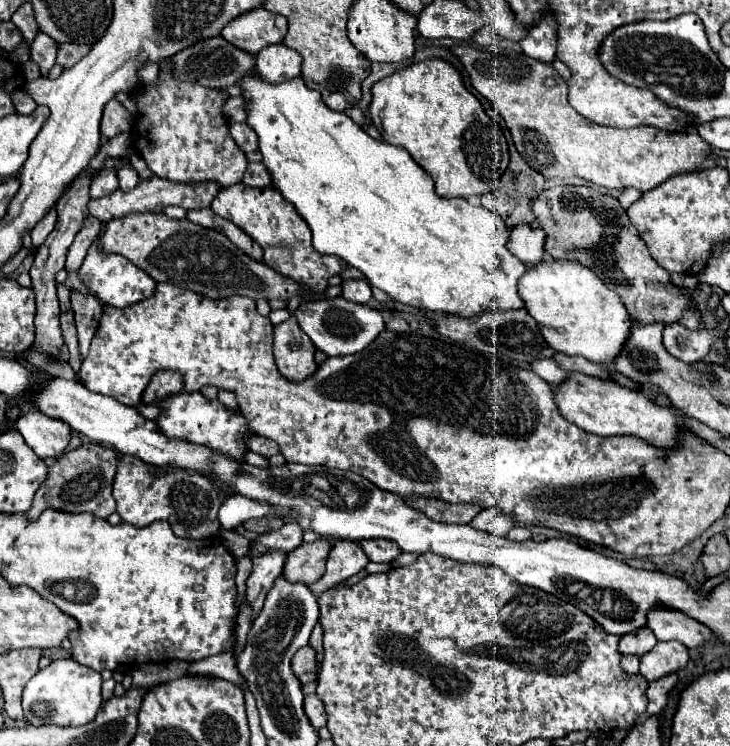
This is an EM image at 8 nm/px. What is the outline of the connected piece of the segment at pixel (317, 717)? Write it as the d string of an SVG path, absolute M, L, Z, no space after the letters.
M307 694L305 696L305 704L303 704L303 710L305 710L305 716L309 718L311 726L313 728L323 728L327 724L327 714L325 714L325 706L323 702L315 696L315 694Z

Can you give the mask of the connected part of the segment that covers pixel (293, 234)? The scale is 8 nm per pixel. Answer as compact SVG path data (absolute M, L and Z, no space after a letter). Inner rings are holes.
M239 182L235 186L221 188L219 194L213 198L211 208L215 210L215 214L231 220L237 228L241 228L263 248L263 262L269 268L273 268L283 278L307 286L315 294L323 294L327 288L327 280L335 274L341 274L341 270L347 268L347 264L339 262L339 258L323 256L311 246L311 230L307 222L303 222L303 218L295 214L295 208L289 202L285 202L285 198L273 186L251 188Z

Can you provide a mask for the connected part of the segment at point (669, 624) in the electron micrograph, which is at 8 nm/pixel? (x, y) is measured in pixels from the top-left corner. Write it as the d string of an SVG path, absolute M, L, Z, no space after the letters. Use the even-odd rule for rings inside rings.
M663 608L651 610L647 628L653 630L659 642L677 640L687 648L697 648L713 640L713 632L707 626L695 622L693 618L677 610L663 610Z

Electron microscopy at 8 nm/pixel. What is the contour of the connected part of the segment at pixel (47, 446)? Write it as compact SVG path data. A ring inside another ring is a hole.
M43 412L21 414L15 428L43 460L59 458L71 440L71 428L57 418L47 418Z

